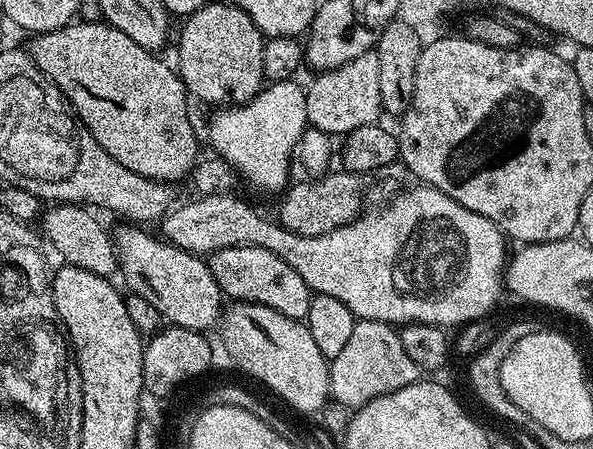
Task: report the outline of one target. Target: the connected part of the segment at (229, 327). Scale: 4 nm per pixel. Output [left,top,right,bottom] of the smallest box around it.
[221,302,329,412]

